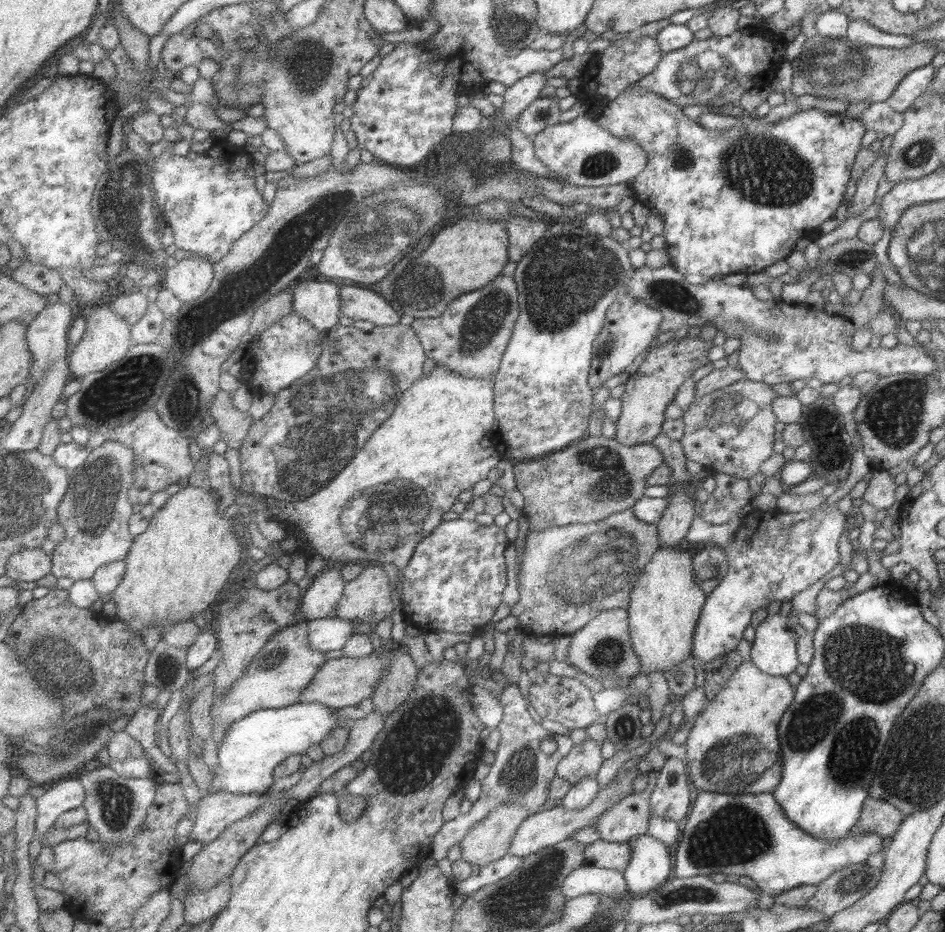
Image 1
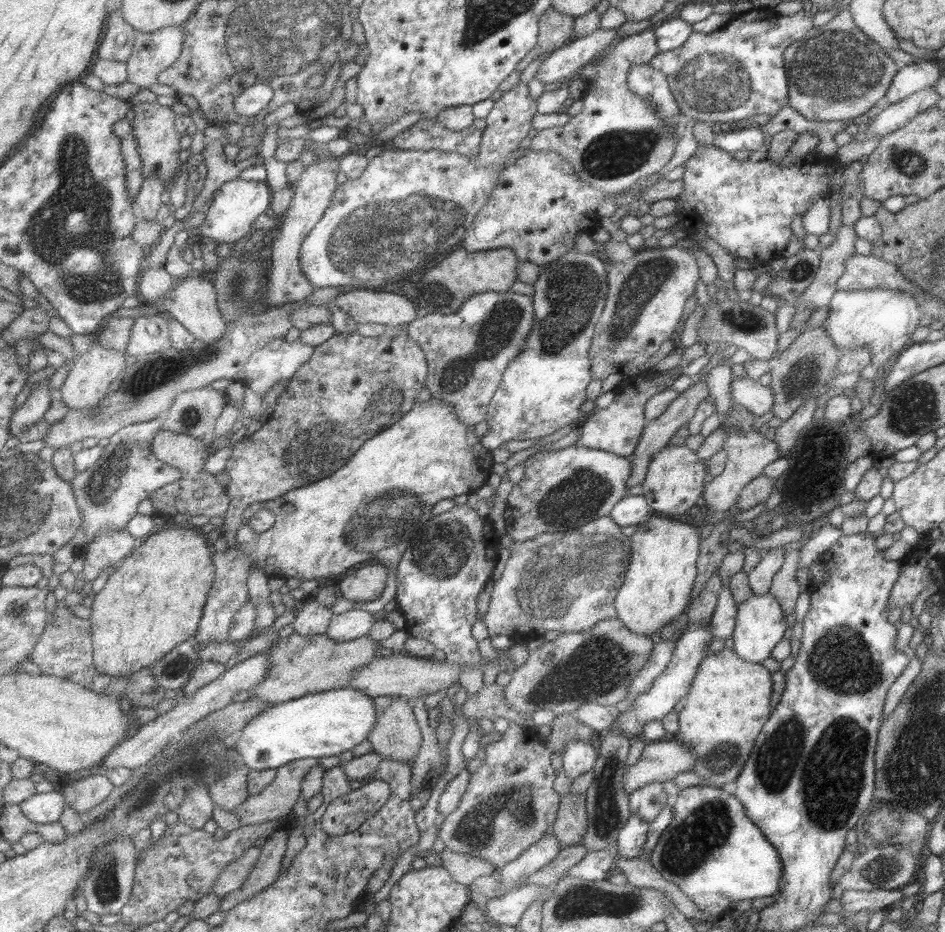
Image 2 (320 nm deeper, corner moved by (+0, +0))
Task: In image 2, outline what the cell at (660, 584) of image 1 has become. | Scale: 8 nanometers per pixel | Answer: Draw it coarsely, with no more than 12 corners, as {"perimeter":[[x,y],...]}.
{"perimeter":[[653,512],[630,536],[616,617],[649,637],[684,609],[699,531]]}

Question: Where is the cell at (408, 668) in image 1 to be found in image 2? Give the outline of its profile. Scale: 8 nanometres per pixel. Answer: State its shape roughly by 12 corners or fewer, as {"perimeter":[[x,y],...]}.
{"perimeter":[[413,701],[381,712],[368,741],[383,759],[413,763],[423,738]]}

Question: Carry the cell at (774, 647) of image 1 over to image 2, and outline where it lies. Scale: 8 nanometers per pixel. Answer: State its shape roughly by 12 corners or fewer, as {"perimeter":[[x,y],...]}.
{"perimeter":[[769,592],[736,603],[730,638],[739,658],[759,663],[787,622]]}

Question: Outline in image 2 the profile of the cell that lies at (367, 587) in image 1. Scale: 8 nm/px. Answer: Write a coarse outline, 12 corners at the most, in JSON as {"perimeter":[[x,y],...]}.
{"perimeter":[[385,564],[366,565],[338,580],[339,594],[369,602],[387,586]]}

